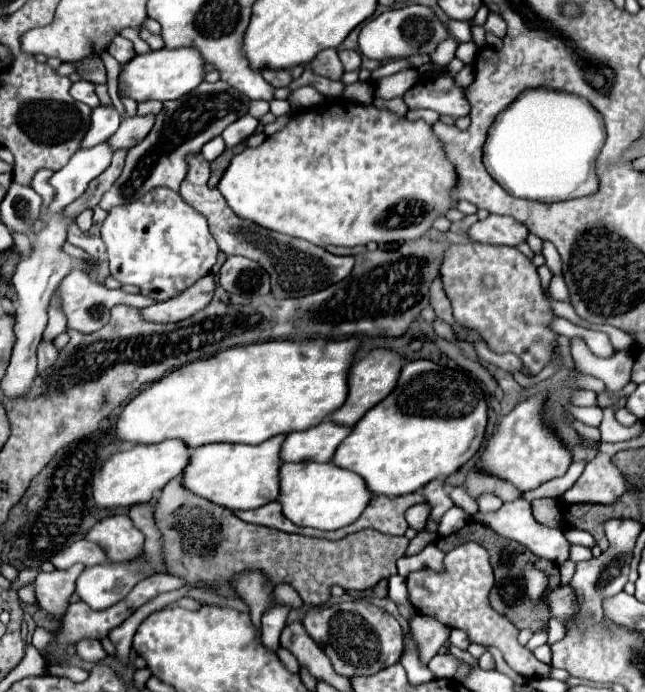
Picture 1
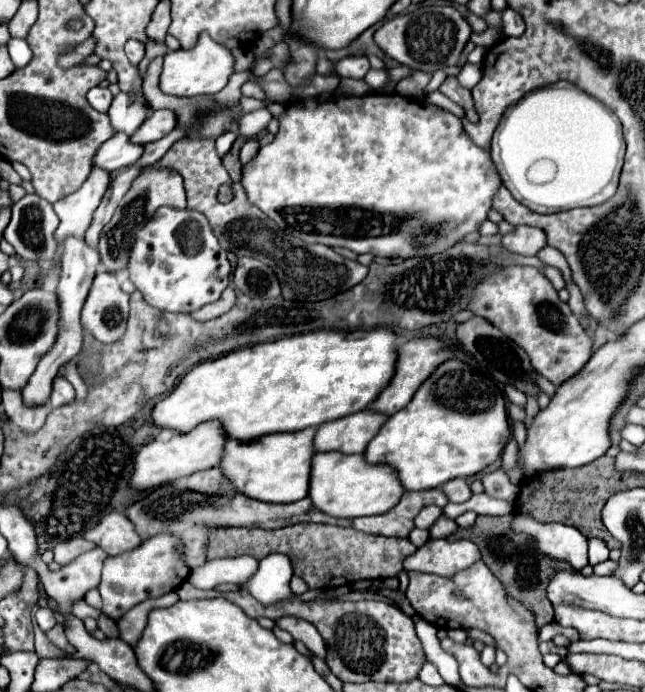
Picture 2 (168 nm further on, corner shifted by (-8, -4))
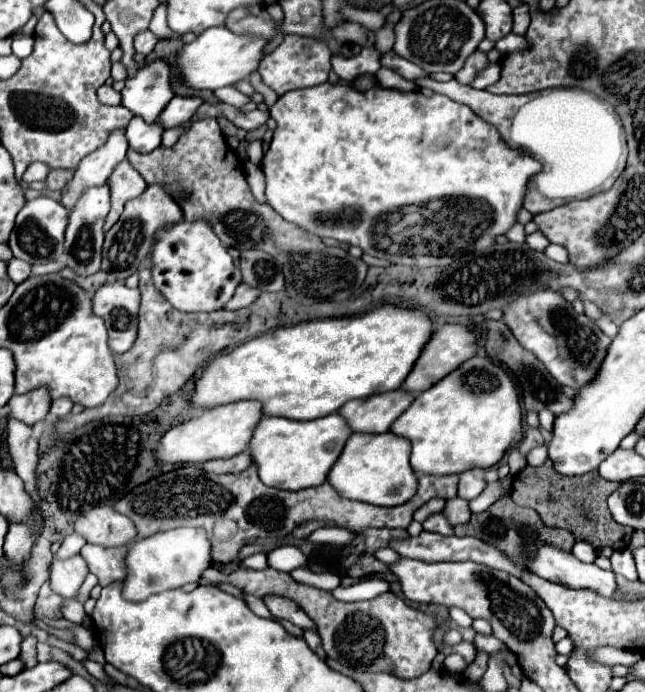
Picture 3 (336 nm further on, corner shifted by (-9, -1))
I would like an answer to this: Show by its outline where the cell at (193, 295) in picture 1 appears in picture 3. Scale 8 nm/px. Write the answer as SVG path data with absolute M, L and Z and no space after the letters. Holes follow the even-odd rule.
M241 283L241 287L237 287L233 299L225 305L225 309L241 309L241 307L249 307L259 295L261 295L259 289L249 287L247 283Z

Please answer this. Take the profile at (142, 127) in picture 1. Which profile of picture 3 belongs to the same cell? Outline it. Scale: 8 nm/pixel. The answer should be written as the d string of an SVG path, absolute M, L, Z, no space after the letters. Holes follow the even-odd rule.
M175 95L169 105L163 109L163 113L159 115L159 123L165 127L165 129L171 129L171 127L177 127L177 125L183 125L187 123L195 111L199 109L199 105L203 103L201 97L179 97Z

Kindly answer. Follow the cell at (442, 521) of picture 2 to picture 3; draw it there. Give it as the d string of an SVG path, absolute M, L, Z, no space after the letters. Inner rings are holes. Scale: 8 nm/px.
M453 497L447 501L445 505L445 513L449 515L449 521L453 525L459 525L459 523L467 523L469 517L471 517L471 509L469 509L469 501L461 499L461 497Z

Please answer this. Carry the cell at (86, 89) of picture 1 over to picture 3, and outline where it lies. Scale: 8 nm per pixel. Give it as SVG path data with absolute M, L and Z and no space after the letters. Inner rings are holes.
M109 85L99 87L97 95L99 95L99 101L105 103L105 105L121 105L121 93L115 91L115 89L109 87Z

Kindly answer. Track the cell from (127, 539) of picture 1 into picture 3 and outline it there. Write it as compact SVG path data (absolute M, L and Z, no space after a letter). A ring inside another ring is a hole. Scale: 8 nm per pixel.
M109 505L93 507L75 523L75 533L79 533L87 543L115 547L135 541L137 531L131 519L113 511Z

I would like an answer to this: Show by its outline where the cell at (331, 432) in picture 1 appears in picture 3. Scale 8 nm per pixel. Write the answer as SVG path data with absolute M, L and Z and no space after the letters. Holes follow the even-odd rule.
M403 389L387 391L383 395L371 395L367 399L353 399L339 409L353 431L365 433L385 433L391 429L393 421L413 403L415 395Z

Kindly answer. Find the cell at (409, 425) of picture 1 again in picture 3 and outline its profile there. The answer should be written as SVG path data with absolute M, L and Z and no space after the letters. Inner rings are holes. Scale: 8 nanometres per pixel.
M473 357L417 395L415 403L393 423L391 431L411 439L411 465L415 473L451 475L475 467L489 469L523 439L519 389L497 361Z

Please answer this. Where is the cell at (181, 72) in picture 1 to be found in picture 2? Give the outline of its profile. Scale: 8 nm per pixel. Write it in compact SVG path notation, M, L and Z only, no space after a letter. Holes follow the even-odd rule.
M200 34L198 44L192 50L176 50L164 56L164 66L160 74L160 90L172 96L198 96L198 94L216 94L222 90L232 74L234 58L224 46L212 42L208 34Z

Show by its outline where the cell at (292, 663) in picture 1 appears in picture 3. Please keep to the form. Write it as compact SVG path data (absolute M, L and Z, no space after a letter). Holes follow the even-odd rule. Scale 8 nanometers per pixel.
M243 592L243 597L248 607L251 609L251 611L253 611L253 613L263 618L276 620L270 613L270 611L267 609L262 599L256 598L244 592Z

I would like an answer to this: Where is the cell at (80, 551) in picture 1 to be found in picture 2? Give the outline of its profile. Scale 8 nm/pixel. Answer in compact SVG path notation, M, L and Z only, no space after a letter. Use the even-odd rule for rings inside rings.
M72 538L68 542L60 542L60 544L56 544L56 550L54 550L54 562L66 566L74 558L78 558L80 554L84 554L84 552L88 552L92 548L96 548L96 544L88 542L84 538Z

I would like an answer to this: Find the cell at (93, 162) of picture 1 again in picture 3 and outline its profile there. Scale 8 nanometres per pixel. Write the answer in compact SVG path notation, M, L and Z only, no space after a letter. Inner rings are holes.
M133 117L127 125L127 139L129 147L141 153L149 153L161 145L161 135L163 135L161 123L145 123L141 117Z

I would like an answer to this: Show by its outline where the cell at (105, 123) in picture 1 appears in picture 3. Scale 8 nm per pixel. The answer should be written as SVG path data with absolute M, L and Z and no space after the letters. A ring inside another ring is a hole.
M155 59L143 65L125 81L121 95L123 105L133 115L143 117L147 123L155 123L165 105L175 97L171 91L171 71L167 61Z

